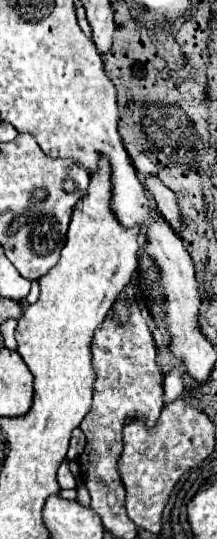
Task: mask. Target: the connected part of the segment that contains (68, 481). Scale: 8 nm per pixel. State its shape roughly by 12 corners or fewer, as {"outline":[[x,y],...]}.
{"outline":[[68,460],[58,468],[60,488],[74,488],[76,480],[70,472]]}

